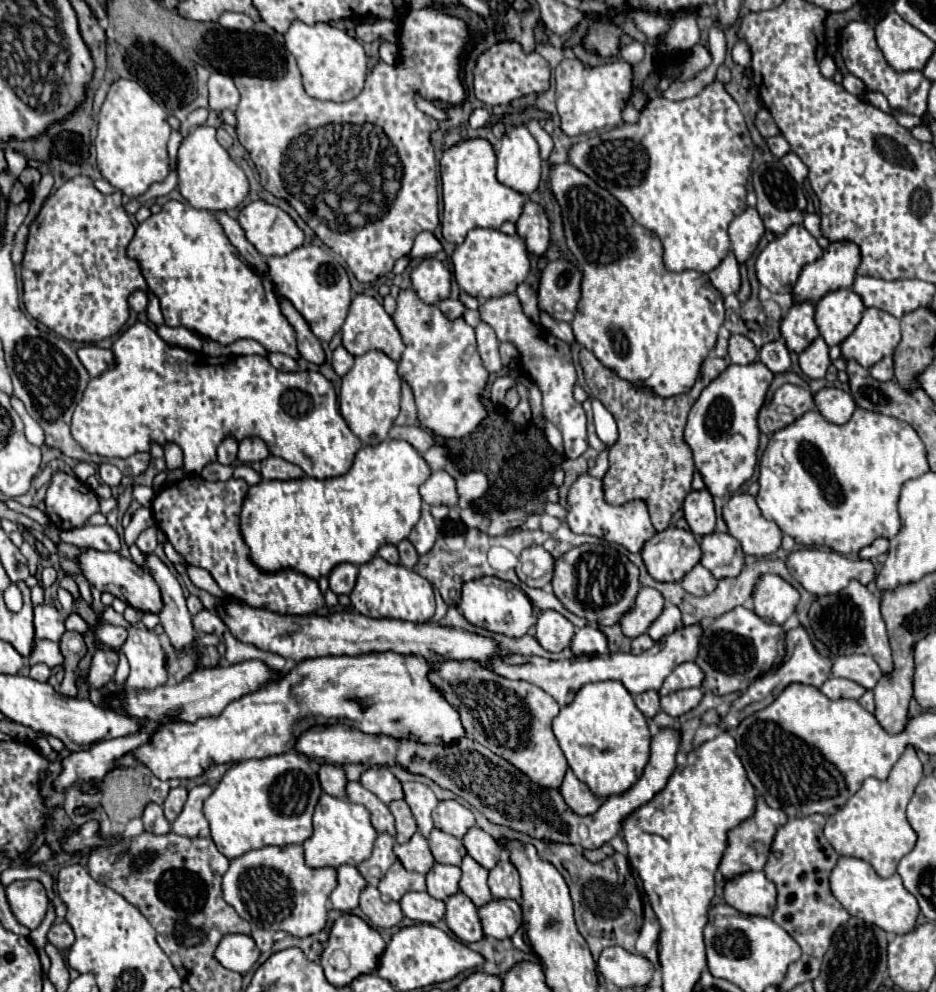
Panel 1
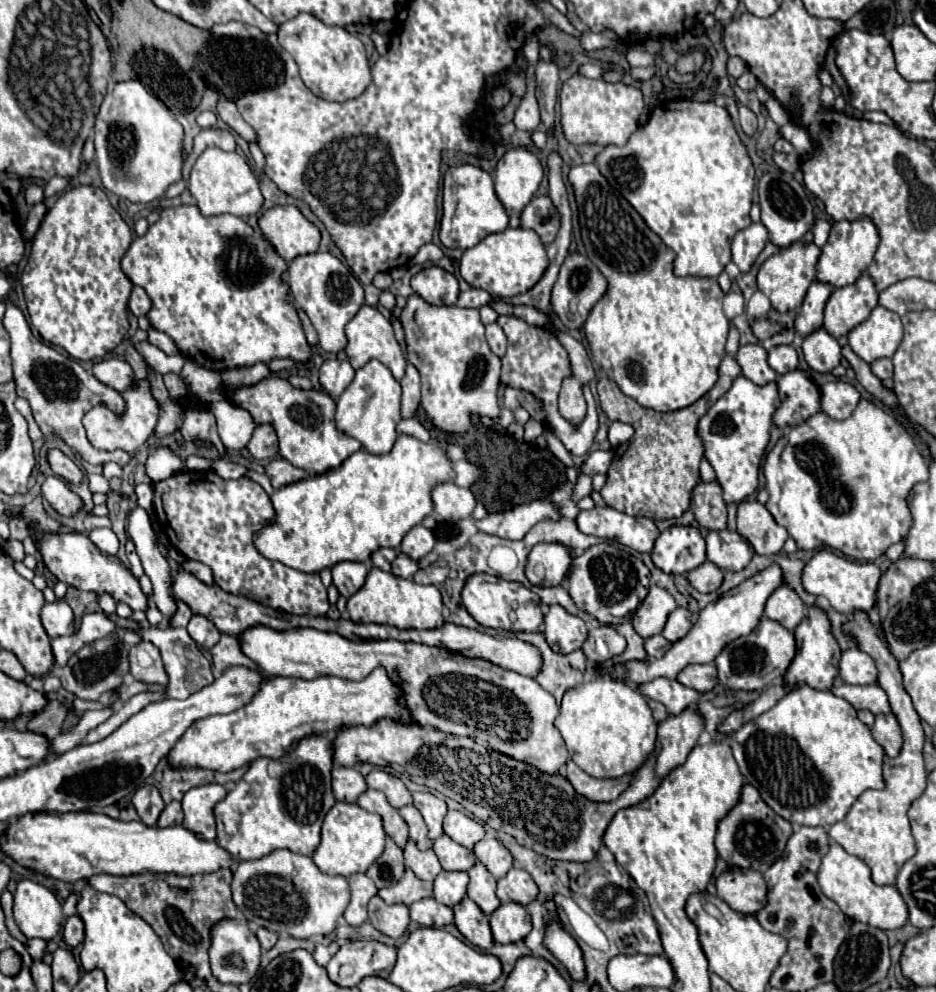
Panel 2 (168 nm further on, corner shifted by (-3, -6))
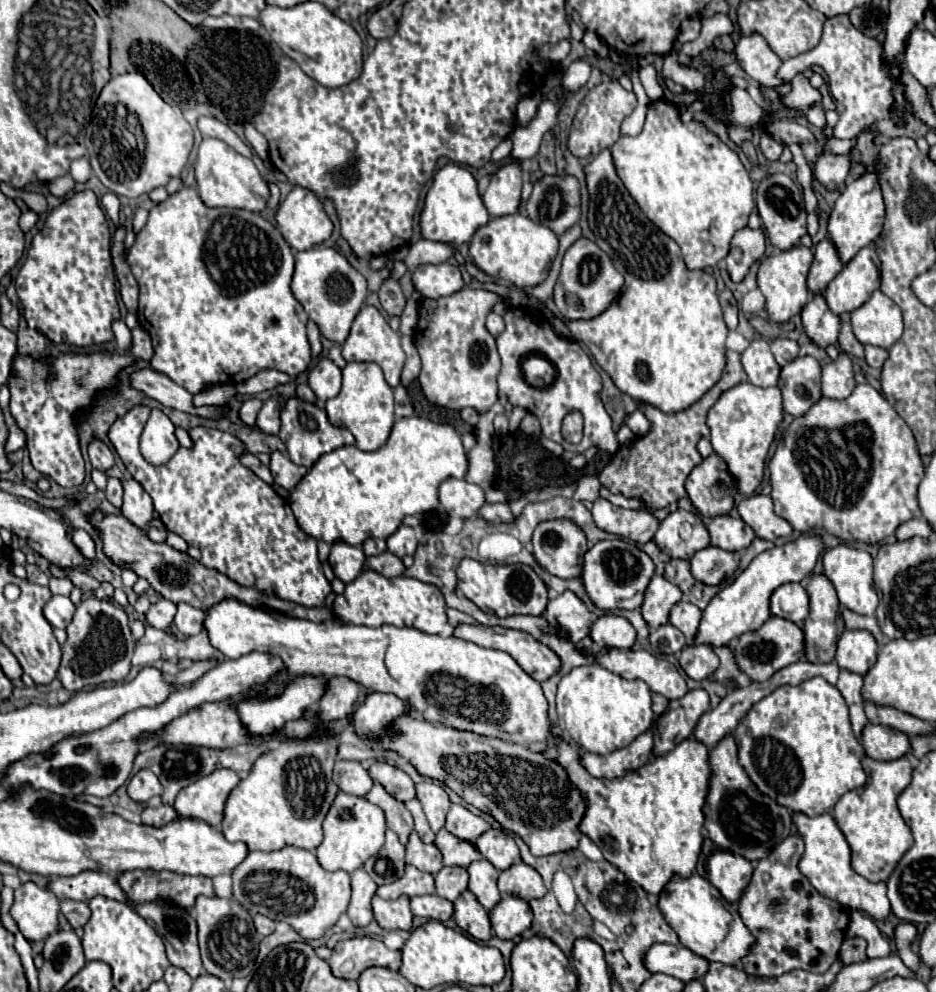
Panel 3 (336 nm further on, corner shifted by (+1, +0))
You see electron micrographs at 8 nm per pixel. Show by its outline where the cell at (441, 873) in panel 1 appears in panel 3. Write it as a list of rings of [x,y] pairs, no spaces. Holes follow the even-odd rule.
[[[444,866],[436,876],[436,894],[454,902],[468,888],[468,872],[460,866]]]

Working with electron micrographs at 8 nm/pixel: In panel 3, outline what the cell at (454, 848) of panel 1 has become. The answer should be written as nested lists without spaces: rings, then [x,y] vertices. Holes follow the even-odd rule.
[[[440,830],[436,834],[436,848],[442,852],[444,856],[444,864],[446,866],[470,866],[474,860],[480,860],[482,854],[478,852],[478,848],[470,842],[464,842],[456,836],[452,836],[448,830]]]

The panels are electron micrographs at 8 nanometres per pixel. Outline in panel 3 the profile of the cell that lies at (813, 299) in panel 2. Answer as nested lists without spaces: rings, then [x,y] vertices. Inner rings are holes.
[[[824,238],[814,246],[814,262],[808,274],[808,288],[812,292],[824,292],[828,282],[842,270],[842,260],[836,246]]]

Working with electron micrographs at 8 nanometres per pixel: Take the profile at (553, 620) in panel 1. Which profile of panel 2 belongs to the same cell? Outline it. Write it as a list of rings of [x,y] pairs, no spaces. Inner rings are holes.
[[[550,606],[544,616],[542,634],[556,654],[570,654],[586,640],[586,624],[580,618],[564,612],[560,606]]]

